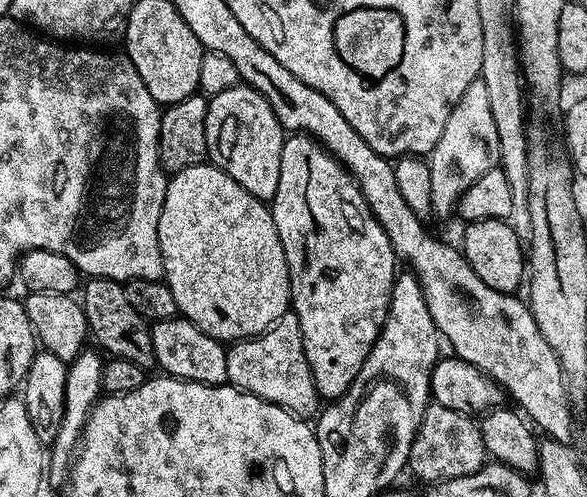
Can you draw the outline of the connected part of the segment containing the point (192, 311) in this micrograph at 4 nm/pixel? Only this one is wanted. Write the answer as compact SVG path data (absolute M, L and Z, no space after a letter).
M203 164L169 175L158 243L164 281L176 300L178 314L218 342L233 344L244 338L257 338L291 309L288 264L271 207L263 199L244 192L219 166Z

